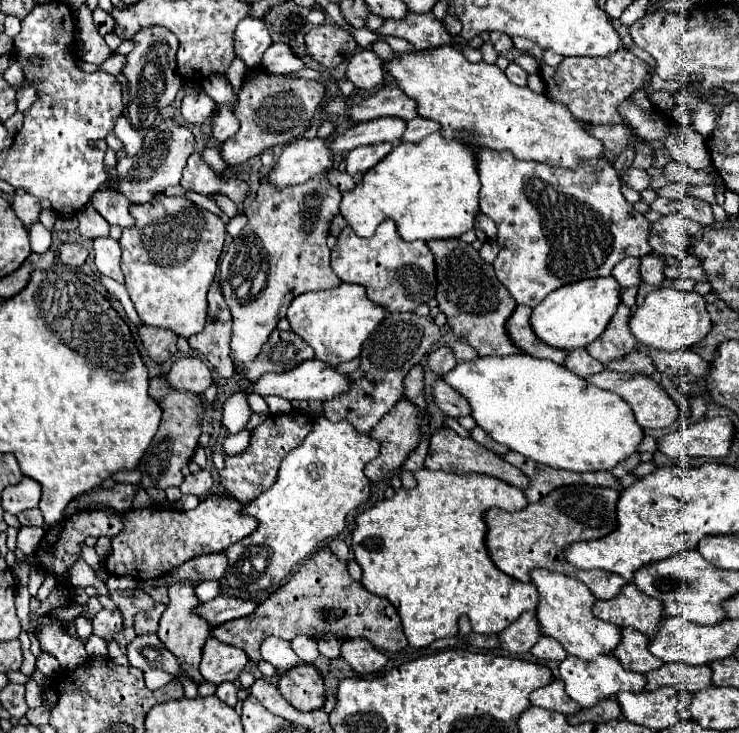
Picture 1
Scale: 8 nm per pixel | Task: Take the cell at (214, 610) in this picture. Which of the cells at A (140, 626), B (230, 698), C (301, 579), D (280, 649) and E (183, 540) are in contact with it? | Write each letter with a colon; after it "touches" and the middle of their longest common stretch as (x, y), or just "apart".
A: apart
B: apart
C: touches (235, 618)
D: apart
E: apart

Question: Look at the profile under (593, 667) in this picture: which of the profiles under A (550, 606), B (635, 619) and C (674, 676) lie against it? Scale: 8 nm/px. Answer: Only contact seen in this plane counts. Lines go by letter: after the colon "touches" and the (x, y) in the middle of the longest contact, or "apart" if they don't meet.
A: touches (589, 659)
B: apart
C: touches (646, 682)

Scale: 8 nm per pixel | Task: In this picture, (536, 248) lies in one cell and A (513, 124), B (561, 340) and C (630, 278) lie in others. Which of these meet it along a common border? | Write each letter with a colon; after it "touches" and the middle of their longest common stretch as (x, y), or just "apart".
A: touches (539, 161)
B: touches (570, 283)
C: touches (624, 259)

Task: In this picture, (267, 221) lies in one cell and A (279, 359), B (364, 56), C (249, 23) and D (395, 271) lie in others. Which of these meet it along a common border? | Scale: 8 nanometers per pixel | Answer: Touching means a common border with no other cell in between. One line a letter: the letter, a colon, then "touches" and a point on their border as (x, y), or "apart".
A: touches (261, 349)
B: apart
C: apart
D: touches (332, 269)

